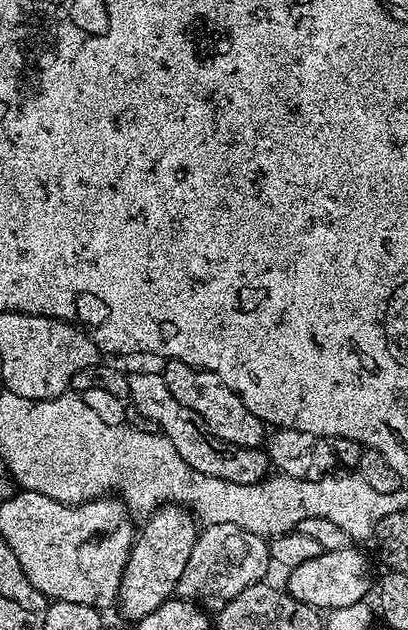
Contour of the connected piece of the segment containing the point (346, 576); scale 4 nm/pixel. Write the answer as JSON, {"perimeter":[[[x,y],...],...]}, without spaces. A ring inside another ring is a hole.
{"perimeter":[[[350,546],[347,549],[322,551],[314,559],[297,565],[288,573],[287,589],[293,597],[309,606],[315,606],[319,610],[337,609],[364,601],[371,586],[372,576],[366,556],[355,546]]]}

